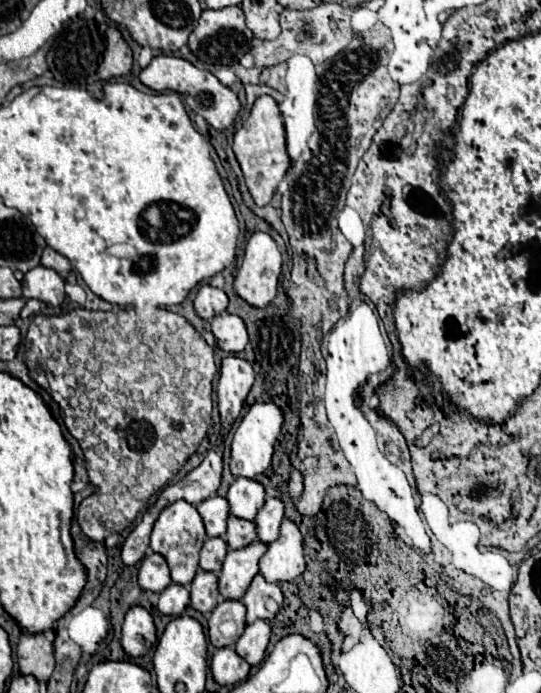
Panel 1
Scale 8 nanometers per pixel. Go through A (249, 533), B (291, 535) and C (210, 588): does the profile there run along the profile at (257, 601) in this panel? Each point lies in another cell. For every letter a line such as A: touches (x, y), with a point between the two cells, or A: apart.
A: apart
B: touches (266, 579)
C: apart

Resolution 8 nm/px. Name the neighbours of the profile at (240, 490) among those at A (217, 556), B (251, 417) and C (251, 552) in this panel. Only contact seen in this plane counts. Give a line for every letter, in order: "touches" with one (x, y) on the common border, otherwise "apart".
A: apart
B: touches (247, 477)
C: apart

